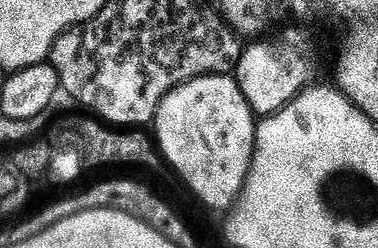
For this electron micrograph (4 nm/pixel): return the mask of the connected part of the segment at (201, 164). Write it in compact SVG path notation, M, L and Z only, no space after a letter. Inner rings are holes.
M203 75L183 83L180 87L175 87L160 102L154 120L154 128L156 127L154 139L161 156L171 155L172 162L180 167L180 171L184 172L189 182L200 191L204 199L208 203L220 206L232 199L232 195L235 195L240 185L240 180L248 176L248 171L252 167L252 155L256 152L257 122L257 116L232 75Z

